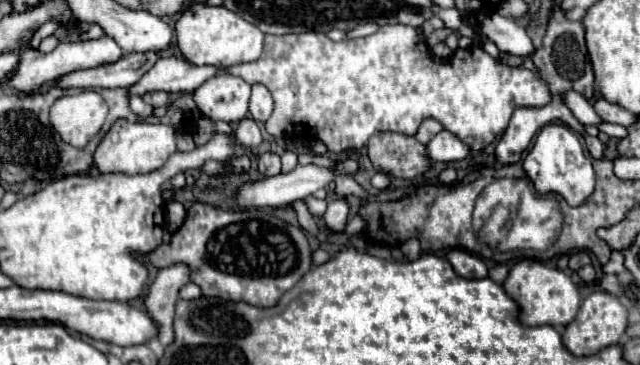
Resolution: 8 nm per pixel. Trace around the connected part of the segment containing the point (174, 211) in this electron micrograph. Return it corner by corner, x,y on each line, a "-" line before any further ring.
169,203
165,209
167,209
167,231
173,233
183,223
185,207
181,203

